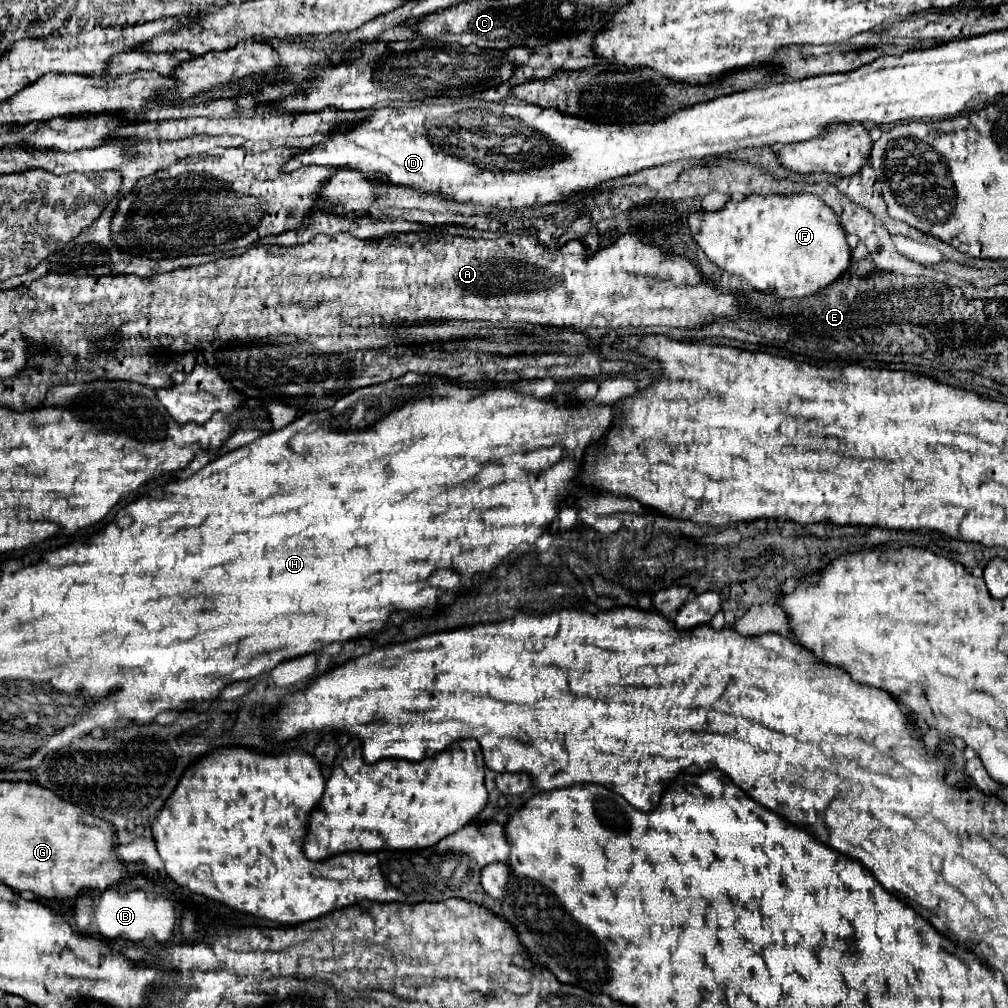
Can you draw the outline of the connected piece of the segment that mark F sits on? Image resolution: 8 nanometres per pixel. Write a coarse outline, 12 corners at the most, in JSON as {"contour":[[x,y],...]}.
{"contour":[[745,196],[689,214],[719,268],[779,298],[847,272],[817,196]]}

